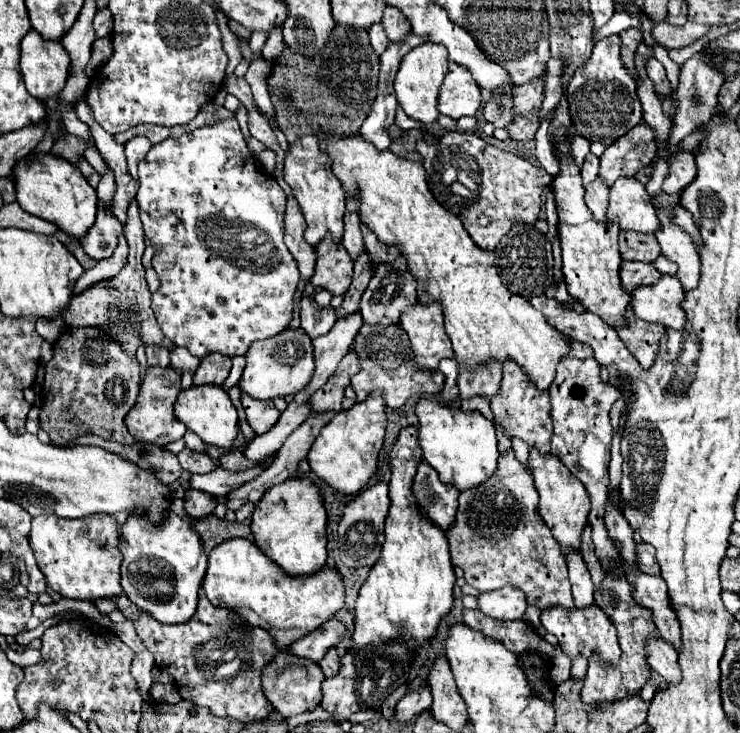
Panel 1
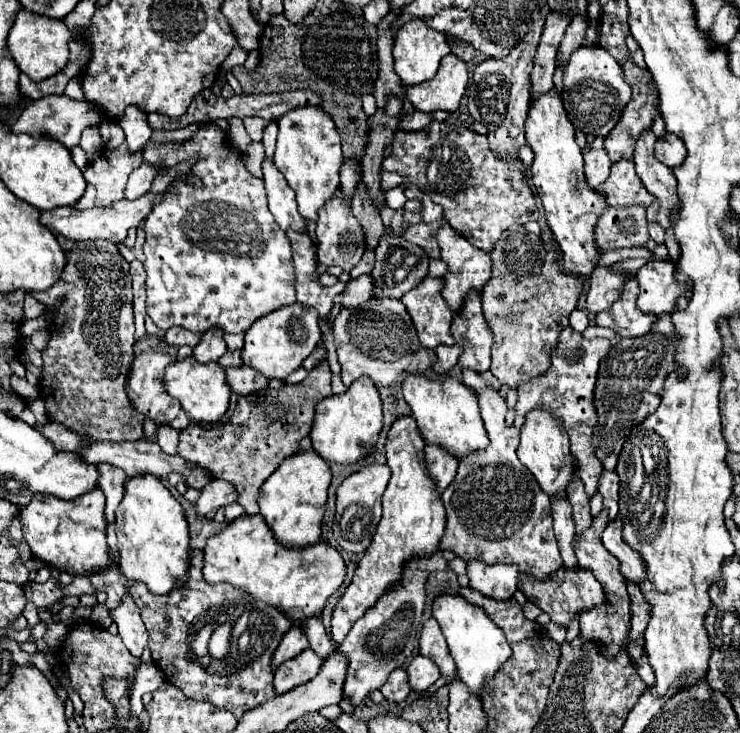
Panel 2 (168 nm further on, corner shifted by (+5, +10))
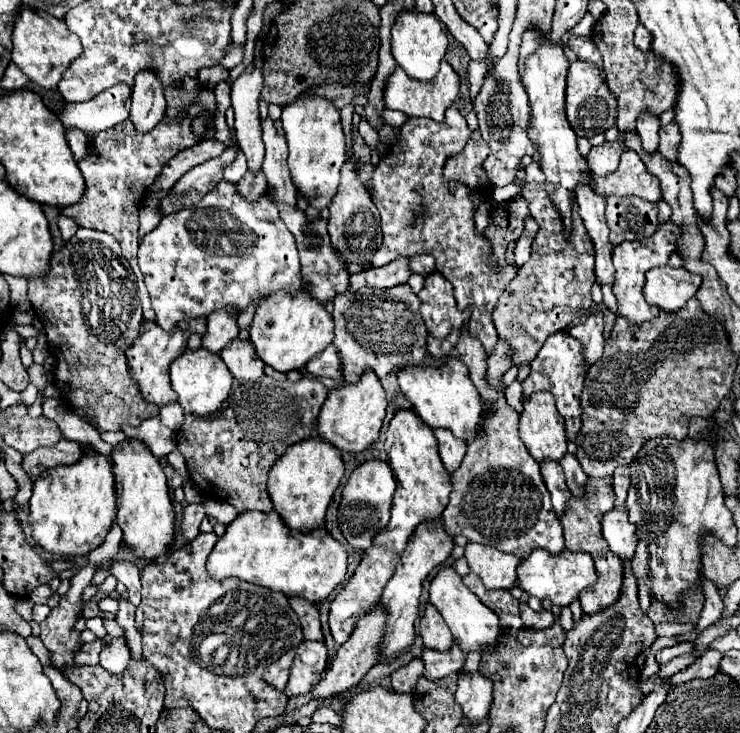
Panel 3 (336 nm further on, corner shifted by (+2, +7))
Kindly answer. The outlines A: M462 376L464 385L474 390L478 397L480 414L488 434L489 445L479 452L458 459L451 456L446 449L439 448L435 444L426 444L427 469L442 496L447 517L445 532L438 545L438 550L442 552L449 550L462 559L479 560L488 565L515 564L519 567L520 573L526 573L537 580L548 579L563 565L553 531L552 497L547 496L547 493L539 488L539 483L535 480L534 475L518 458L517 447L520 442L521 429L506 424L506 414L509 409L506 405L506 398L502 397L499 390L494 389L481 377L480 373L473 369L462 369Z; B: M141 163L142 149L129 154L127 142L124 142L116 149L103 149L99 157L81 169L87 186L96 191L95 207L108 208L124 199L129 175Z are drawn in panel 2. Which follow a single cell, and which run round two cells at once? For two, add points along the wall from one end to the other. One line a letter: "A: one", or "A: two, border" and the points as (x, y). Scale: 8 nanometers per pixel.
A: two, border (459, 459), (453, 478), (440, 493)
B: one

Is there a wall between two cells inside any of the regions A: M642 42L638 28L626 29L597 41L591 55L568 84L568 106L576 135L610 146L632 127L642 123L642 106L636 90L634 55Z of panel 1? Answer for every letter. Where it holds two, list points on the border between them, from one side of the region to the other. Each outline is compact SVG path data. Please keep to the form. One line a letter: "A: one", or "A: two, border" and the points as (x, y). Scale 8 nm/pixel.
A: two, border (619, 35), (620, 59), (628, 72), (635, 78)

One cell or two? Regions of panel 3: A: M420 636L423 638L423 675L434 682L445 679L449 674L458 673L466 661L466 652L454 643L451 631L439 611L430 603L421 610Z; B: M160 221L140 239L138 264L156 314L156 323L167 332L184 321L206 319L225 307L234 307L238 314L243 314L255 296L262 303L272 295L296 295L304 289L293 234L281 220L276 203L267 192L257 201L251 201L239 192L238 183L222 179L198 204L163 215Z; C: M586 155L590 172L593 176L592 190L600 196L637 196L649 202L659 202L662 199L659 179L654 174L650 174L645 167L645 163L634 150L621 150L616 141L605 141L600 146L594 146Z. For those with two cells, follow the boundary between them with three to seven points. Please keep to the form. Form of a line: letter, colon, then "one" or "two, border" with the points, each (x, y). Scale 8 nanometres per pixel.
A: two, border (453, 642), (451, 649), (448, 651), (425, 648)
B: one
C: two, border (624, 151), (612, 172), (603, 176), (594, 176)

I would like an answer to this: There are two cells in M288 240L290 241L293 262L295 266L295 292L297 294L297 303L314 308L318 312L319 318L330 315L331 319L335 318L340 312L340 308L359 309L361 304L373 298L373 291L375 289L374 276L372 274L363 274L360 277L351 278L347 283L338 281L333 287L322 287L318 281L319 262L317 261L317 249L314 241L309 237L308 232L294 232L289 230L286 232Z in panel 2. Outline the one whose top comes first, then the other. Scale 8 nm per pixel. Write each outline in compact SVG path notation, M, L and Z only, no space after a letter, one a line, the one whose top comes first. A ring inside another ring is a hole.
M286 232L290 241L295 266L295 292L297 303L314 308L319 318L329 315L334 299L345 289L345 283L338 281L333 287L322 287L318 281L319 262L317 249L308 232Z
M363 274L360 277L351 278L345 283L345 289L338 294L334 299L334 306L331 309L330 317L335 318L340 312L340 308L359 309L361 304L373 298L373 291L375 289L374 276L372 274Z

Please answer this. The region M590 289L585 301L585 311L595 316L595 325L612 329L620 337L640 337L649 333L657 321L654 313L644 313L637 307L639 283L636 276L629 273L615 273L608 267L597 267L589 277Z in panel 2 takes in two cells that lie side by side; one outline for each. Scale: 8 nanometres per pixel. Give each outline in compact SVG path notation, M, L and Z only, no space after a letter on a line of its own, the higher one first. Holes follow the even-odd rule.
M597 267L589 277L590 289L585 301L585 311L596 316L617 301L629 278L629 273L615 273L608 267Z
M630 275L617 301L609 309L597 313L595 325L612 329L620 337L640 337L649 333L657 321L654 313L644 313L637 307L639 283L636 276Z

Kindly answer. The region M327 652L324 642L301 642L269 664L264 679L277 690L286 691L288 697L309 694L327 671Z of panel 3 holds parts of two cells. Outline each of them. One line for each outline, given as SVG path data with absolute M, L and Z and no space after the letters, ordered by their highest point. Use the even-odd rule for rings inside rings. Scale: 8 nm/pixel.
M304 641L298 645L285 687L288 697L309 694L315 689L328 668L327 652L320 641Z
M297 647L291 648L291 650L285 652L283 656L280 656L277 661L269 664L264 671L266 683L273 685L277 690L285 691L288 676L290 674L291 663L293 663L296 654Z

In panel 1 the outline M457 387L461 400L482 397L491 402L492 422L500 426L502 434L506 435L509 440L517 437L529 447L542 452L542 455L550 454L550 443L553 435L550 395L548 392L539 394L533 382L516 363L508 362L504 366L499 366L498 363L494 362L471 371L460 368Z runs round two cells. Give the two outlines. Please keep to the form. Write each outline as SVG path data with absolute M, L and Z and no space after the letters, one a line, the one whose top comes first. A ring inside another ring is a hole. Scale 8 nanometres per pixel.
M495 362L471 371L460 368L457 377L459 397L461 400L482 397L491 402L496 395L499 395L501 381L502 366Z
M514 362L502 366L502 381L499 395L490 403L493 411L493 424L500 426L503 435L511 440L514 437L524 441L529 447L536 448L542 455L550 454L553 425L550 415L550 395L539 394L535 385Z

